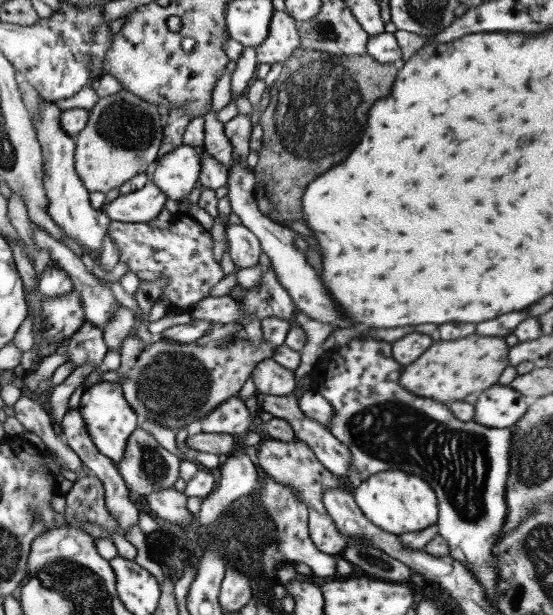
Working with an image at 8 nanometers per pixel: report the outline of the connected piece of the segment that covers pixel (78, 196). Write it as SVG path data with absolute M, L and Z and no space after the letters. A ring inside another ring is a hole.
M41 100L43 103L41 104L40 118L30 116L30 119L33 123L36 140L41 148L42 185L46 191L45 211L48 218L59 228L59 231L64 233L68 239L76 241L82 249L101 251L101 241L104 239L110 221L96 207L89 204L89 191L83 186L74 169L74 138L67 137L68 135L62 132L58 126L60 110L56 108L54 101Z

